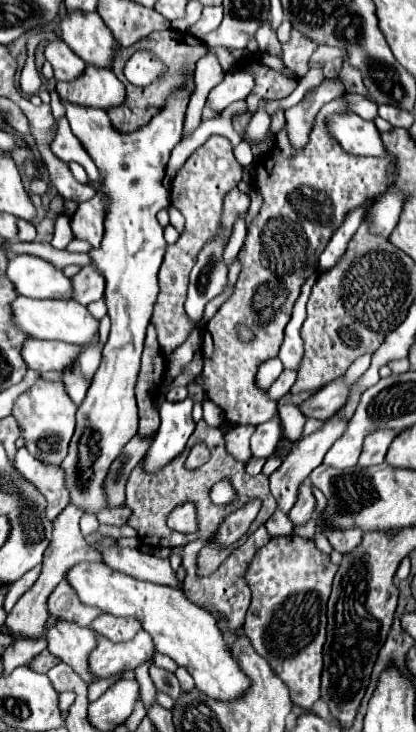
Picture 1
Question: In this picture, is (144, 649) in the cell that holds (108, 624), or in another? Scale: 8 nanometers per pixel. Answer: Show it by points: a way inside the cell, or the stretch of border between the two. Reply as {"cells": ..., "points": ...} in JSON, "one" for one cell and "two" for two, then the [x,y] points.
{"cells":"two","points":[[96,634],[102,635],[105,639],[117,644],[134,639],[135,635],[142,630]]}

